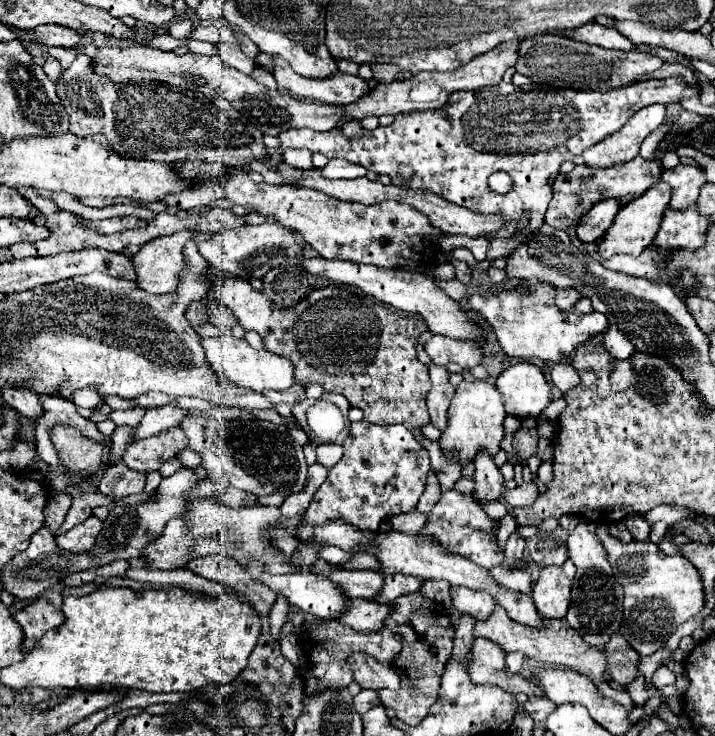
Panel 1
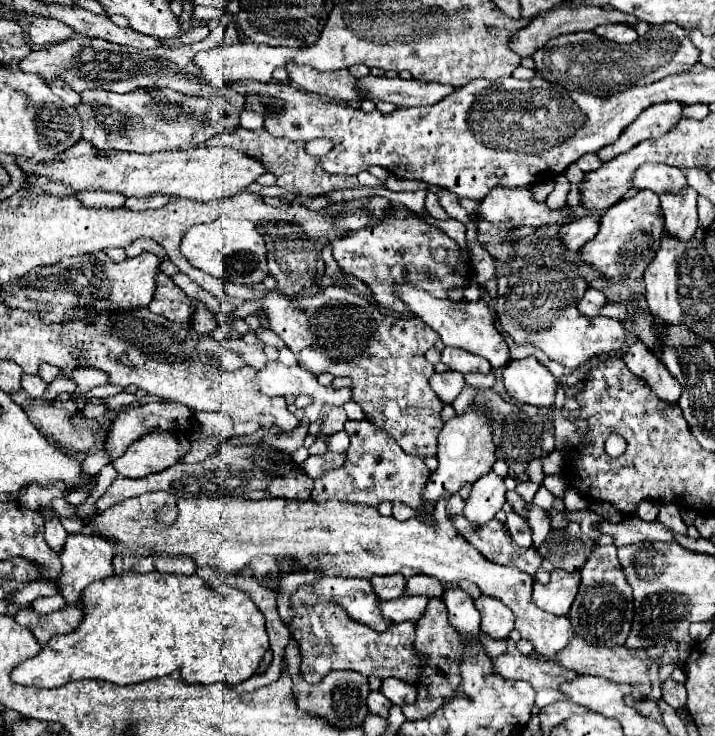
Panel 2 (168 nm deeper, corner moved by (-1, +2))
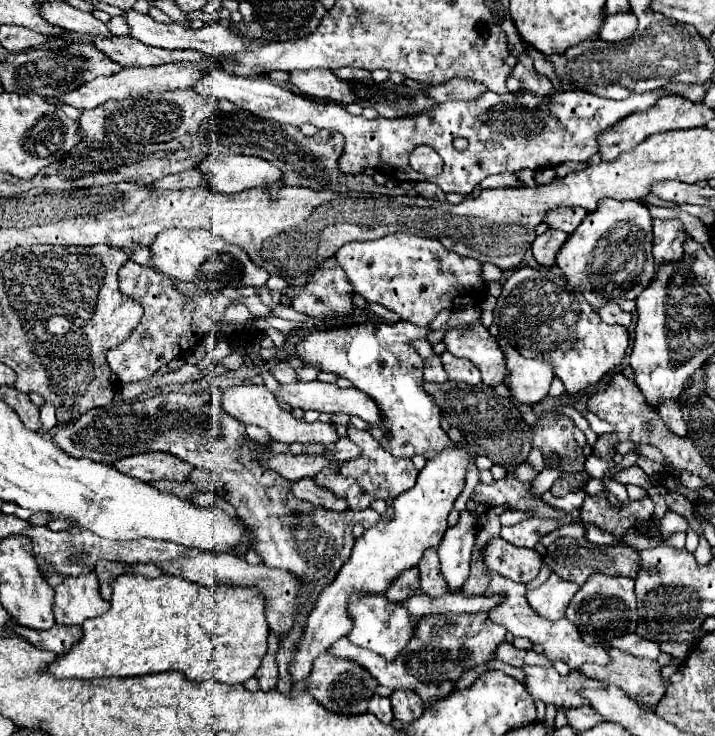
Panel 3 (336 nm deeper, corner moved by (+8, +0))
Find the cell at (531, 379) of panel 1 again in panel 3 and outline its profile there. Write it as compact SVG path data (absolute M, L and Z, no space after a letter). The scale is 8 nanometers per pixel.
M511 346L505 350L505 358L507 370L511 372L511 376L507 376L511 396L521 404L541 402L547 396L553 380L551 364L545 360L529 360Z

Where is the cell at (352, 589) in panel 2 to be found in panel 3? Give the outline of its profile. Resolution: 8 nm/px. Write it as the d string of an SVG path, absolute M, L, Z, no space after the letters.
M359 592L351 594L349 604L347 604L347 612L353 620L353 630L349 632L347 638L353 644L357 644L359 648L377 652L377 654L385 656L387 660L393 660L405 648L407 640L411 640L415 620L409 618L405 608L401 608L395 602L389 602L381 594L359 594Z

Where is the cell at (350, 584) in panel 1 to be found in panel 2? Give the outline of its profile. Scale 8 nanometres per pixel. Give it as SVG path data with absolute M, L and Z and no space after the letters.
M402 574L374 576L374 578L370 578L370 582L380 600L396 600L406 592L406 578Z

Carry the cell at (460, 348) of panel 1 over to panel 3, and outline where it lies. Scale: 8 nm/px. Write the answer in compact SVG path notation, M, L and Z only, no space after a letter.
M445 352L441 356L441 362L443 362L443 368L451 380L465 382L469 386L477 386L481 382L481 374L471 364L471 360L463 360L463 358L457 358L457 356L451 356L449 352Z

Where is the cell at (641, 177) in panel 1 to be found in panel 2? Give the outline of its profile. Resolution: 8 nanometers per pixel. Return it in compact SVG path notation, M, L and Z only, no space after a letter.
M648 162L648 164L640 166L634 174L634 188L638 188L638 190L646 188L656 194L664 194L664 192L678 194L684 186L688 186L688 182L686 182L686 176L682 174L682 170L668 166L668 164Z

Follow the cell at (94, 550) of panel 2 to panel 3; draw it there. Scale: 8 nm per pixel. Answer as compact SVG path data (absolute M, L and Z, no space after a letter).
M95 572L67 576L55 588L55 622L71 626L105 614L109 602L101 598Z

